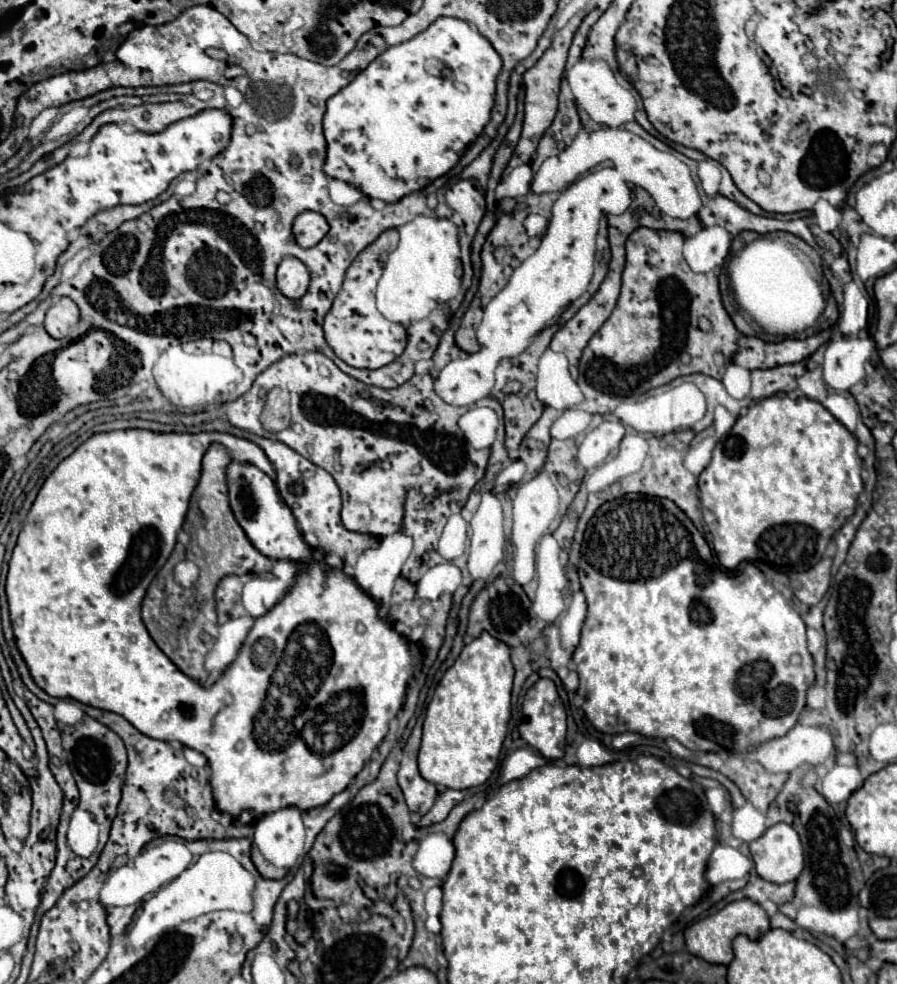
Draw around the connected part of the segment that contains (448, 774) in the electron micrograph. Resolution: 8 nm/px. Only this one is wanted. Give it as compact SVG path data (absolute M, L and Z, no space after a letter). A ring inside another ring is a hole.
M483 631L471 643L467 643L457 657L457 661L441 677L433 699L427 707L423 723L423 743L419 749L419 771L421 775L449 789L469 789L483 785L495 771L501 755L501 745L507 733L507 723L511 717L511 687L513 687L513 665L509 659L509 647Z

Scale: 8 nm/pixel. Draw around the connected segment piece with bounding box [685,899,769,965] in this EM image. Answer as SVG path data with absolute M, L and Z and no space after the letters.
M741 899L741 901L733 901L729 905L725 905L721 911L717 911L715 915L709 915L697 923L693 923L687 931L685 931L685 945L687 951L699 959L705 959L707 963L715 963L715 965L729 965L733 961L733 949L731 949L731 941L739 935L739 933L747 933L751 939L761 937L765 931L769 931L769 917L767 913L753 901L749 899Z

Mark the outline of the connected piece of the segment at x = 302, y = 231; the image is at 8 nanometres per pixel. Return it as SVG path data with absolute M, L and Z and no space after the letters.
M305 211L301 213L293 223L293 233L297 237L297 243L303 247L317 245L329 231L327 219L317 211Z

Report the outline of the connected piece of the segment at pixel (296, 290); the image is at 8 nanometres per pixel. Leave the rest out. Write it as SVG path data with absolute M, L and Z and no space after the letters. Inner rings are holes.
M287 257L277 269L277 285L287 297L299 299L309 287L309 269L299 259Z

